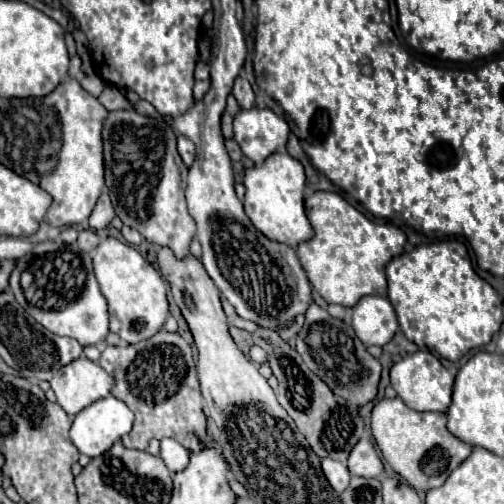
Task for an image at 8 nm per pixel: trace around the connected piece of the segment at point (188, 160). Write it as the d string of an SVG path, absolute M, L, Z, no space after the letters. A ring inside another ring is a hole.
M179 137L179 155L181 155L181 159L183 159L183 163L187 165L187 167L191 167L191 163L193 163L193 157L195 157L195 145L193 145L193 141L189 141L187 137Z

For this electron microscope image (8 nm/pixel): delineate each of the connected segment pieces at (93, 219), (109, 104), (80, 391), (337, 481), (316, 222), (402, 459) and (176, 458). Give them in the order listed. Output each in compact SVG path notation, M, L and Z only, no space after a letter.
M103 193L99 197L99 201L97 201L91 217L89 217L89 225L91 225L91 229L97 229L99 231L99 229L105 229L111 223L113 217L115 217L115 211L113 211L109 193Z
M113 85L105 87L105 91L99 95L99 103L105 109L109 109L109 111L113 111L113 109L129 109L129 101L123 95L123 91L117 89L117 87L113 87Z
M79 357L73 363L61 367L49 383L63 411L67 415L77 415L97 399L107 397L111 393L113 379L99 363Z
M321 459L321 469L323 469L327 481L331 483L331 487L337 493L343 493L349 487L351 473L349 473L347 465L343 465L343 463L335 461L335 459Z
M317 191L305 199L315 237L297 247L297 257L311 285L327 303L355 307L363 295L387 295L385 265L405 251L407 235L395 225L377 225L351 207L341 195Z
M399 397L381 399L375 403L371 413L371 433L393 471L403 479L403 483L415 487L417 491L429 491L441 487L451 471L471 455L473 447L457 439L447 429L445 413L419 413L407 407Z
M161 439L161 459L169 471L181 471L189 463L189 451L175 439Z

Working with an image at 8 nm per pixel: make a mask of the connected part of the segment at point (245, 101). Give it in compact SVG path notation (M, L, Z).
M237 77L237 79L235 79L233 95L235 95L237 103L241 105L241 109L255 107L255 93L253 93L253 89L251 89L251 85L249 85L247 79L243 79L243 77Z

